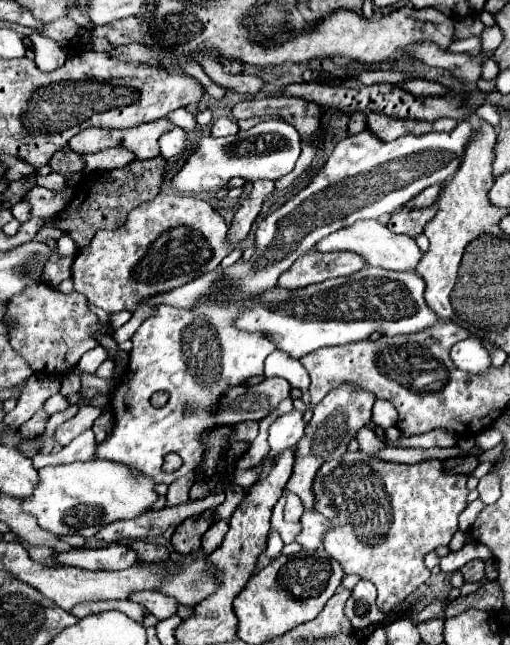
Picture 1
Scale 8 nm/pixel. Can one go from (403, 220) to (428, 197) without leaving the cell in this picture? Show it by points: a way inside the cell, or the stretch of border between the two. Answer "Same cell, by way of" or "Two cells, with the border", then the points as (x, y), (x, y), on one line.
Two cells, with the border (403, 208), (418, 210), (435, 205)

